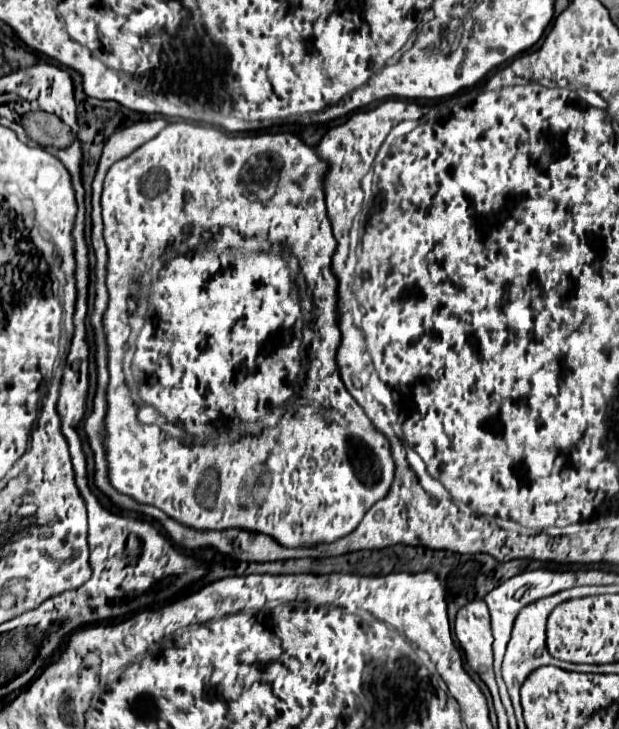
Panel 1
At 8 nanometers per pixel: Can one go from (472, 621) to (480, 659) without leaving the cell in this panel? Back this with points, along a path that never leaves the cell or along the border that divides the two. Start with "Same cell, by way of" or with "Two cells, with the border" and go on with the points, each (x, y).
Same cell, by way of (478, 641)

